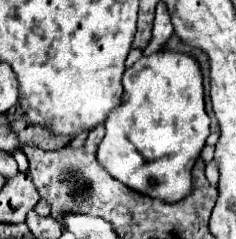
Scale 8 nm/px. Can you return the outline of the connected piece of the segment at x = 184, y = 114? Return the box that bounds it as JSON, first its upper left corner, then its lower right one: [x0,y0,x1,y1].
[98,50,210,202]

